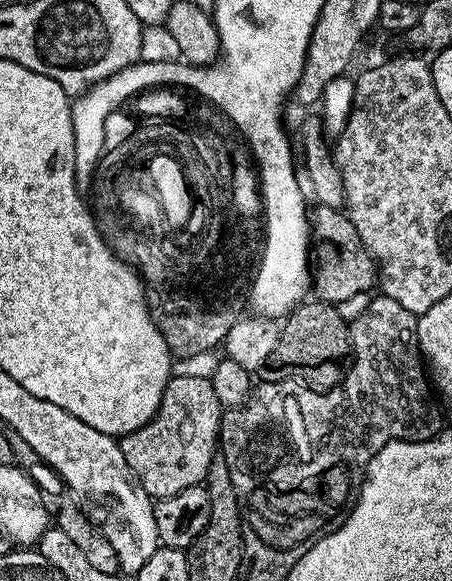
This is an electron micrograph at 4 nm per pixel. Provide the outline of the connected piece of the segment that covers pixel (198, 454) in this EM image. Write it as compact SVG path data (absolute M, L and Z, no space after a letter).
M171 376L157 414L143 428L120 440L124 462L150 497L163 500L205 481L220 444L223 411L209 380Z

